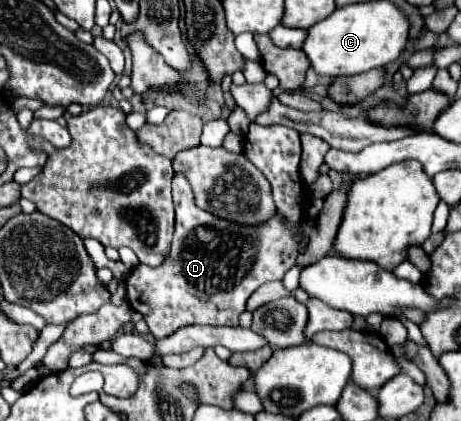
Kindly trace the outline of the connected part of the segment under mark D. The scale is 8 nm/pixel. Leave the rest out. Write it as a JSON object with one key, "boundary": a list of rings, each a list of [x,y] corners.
{"boundary":[[[252,122],[250,130],[246,134],[246,140],[244,140],[244,154],[256,168],[260,168],[260,172],[266,178],[272,178],[276,216],[272,216],[268,222],[256,224],[256,226],[222,220],[222,218],[198,208],[188,180],[182,174],[174,174],[171,187],[174,208],[176,208],[176,232],[174,232],[170,256],[164,260],[164,266],[150,268],[150,266],[140,264],[126,276],[128,302],[136,312],[144,314],[144,320],[146,320],[150,332],[154,334],[154,338],[172,336],[178,328],[192,326],[192,324],[238,326],[238,316],[244,312],[246,300],[250,298],[250,294],[266,282],[282,280],[284,274],[296,264],[298,244],[302,238],[298,224],[304,220],[304,206],[306,206],[306,188],[304,188],[304,182],[298,172],[298,164],[300,164],[298,132],[294,128],[288,128],[282,124],[260,126],[260,124]]]}

